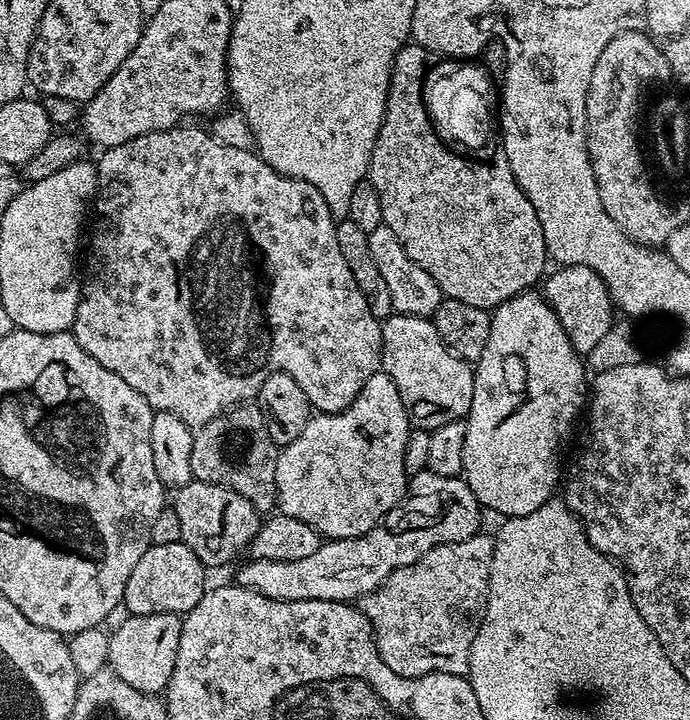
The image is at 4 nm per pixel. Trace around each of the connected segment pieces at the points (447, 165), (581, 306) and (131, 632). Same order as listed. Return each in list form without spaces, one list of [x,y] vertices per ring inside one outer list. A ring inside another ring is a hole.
[[[415,42],[405,44],[400,49],[400,53],[394,58],[388,97],[386,98],[386,114],[382,118],[382,126],[376,139],[376,149],[372,152],[372,157],[368,163],[366,180],[367,183],[374,186],[374,190],[378,190],[378,202],[382,202],[383,224],[390,230],[394,230],[394,235],[397,236],[398,242],[402,242],[402,250],[406,250],[408,257],[414,262],[418,262],[418,266],[422,266],[422,270],[426,270],[426,274],[430,274],[430,278],[434,278],[434,282],[438,282],[441,293],[449,300],[466,302],[466,306],[478,306],[485,310],[494,310],[500,304],[505,304],[510,298],[535,289],[541,283],[542,277],[545,275],[544,263],[549,263],[550,260],[548,247],[542,234],[542,222],[538,222],[538,214],[534,214],[534,206],[530,206],[526,194],[518,186],[518,182],[507,162],[501,163],[500,168],[492,168],[496,166],[488,162],[467,160],[466,157],[459,156],[457,152],[441,140],[431,118],[428,116],[428,107],[424,105],[424,99],[422,98],[424,74],[429,67],[430,60],[423,46]]]
[[[567,264],[557,267],[555,270],[557,272],[552,277],[549,275],[543,281],[542,295],[551,304],[558,322],[562,322],[562,330],[566,330],[566,338],[570,338],[570,346],[574,346],[576,352],[587,354],[590,350],[594,350],[594,346],[598,346],[602,334],[606,334],[612,329],[614,323],[614,317],[612,317],[612,312],[614,313],[612,296],[608,292],[606,282],[602,282],[600,275],[594,270],[590,270],[590,266]]]
[[[177,613],[130,615],[122,626],[110,632],[108,638],[107,667],[122,682],[134,686],[134,690],[142,690],[149,694],[160,694],[170,682],[170,674],[174,674],[174,662],[178,662],[178,641],[182,639],[182,619]]]

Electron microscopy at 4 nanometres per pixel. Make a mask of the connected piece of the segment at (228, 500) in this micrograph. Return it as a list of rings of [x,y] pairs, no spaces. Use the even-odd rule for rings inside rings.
[[[193,479],[186,486],[175,489],[174,496],[178,522],[182,526],[182,542],[190,546],[190,550],[194,550],[197,558],[209,569],[230,563],[243,548],[245,551],[251,545],[260,529],[261,513],[246,502],[242,494],[234,494],[234,490],[229,488]]]

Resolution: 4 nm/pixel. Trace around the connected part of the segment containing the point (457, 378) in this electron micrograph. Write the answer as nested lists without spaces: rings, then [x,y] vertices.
[[[393,314],[380,326],[382,334],[382,371],[398,386],[411,423],[431,430],[446,422],[464,420],[474,398],[474,368],[467,360],[459,360],[438,338],[431,319],[423,316]]]

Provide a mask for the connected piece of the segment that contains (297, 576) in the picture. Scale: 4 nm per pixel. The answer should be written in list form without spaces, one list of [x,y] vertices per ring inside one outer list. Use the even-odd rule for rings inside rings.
[[[425,470],[410,477],[406,492],[402,501],[404,513],[393,522],[392,528],[377,526],[349,540],[328,540],[321,543],[315,554],[298,562],[249,559],[248,564],[237,570],[235,583],[242,588],[253,588],[271,600],[356,602],[378,590],[396,568],[410,566],[438,546],[457,544],[481,531],[480,503],[460,476],[442,476]]]

